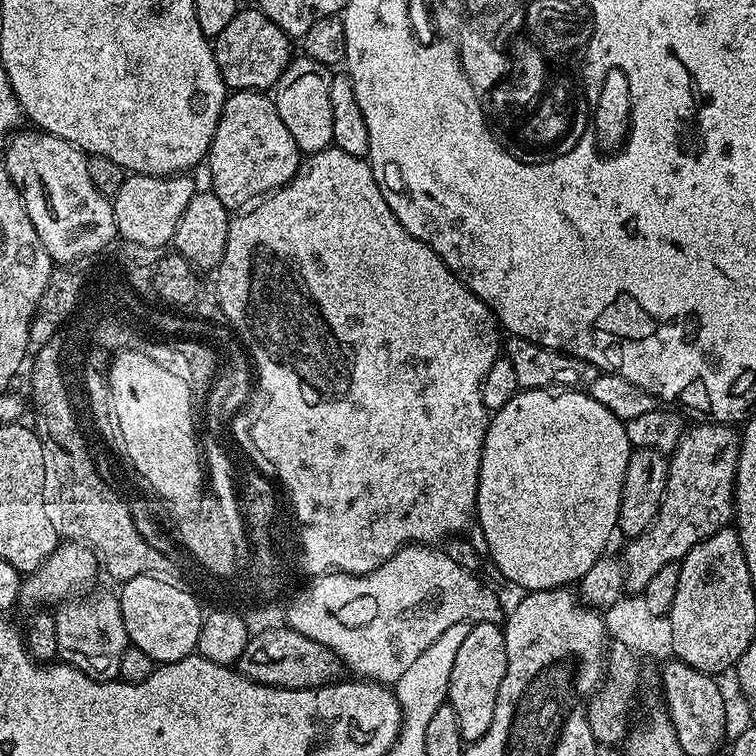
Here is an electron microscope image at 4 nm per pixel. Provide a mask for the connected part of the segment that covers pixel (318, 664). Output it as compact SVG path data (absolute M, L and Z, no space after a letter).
M268 628L249 639L246 650L242 650L242 658L238 662L238 671L255 684L265 684L275 688L323 688L333 683L342 671L339 658L322 642L314 642L306 638L306 634L298 634L293 628Z

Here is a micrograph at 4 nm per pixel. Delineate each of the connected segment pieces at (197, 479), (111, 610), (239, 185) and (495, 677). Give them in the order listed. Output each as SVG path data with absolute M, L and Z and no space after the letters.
M120 356L120 360L113 360L108 382L112 411L136 472L169 505L198 503L200 495L206 492L206 468L198 443L198 424L188 411L185 383L168 376L164 368L148 364L144 356Z
M89 591L87 594L65 600L55 609L58 634L57 657L63 663L82 670L91 680L112 682L119 677L122 654L130 647L126 626L122 622L120 597L113 592Z
M236 90L225 99L206 157L208 172L212 175L210 191L222 206L240 210L275 192L292 181L301 159L300 148L290 138L290 130L286 130L286 122L278 115L271 95L260 90Z
M482 622L472 624L469 634L455 655L454 668L450 671L449 690L446 703L458 714L460 739L471 742L482 738L494 722L494 706L498 702L498 690L506 674L506 638L500 624Z

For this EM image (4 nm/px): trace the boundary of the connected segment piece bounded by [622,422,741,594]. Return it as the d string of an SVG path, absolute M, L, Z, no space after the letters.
M700 422L683 433L677 446L670 453L668 460L668 481L666 492L662 498L662 506L654 518L654 522L640 536L629 539L624 548L622 563L624 565L624 586L629 593L642 594L646 586L650 586L650 578L662 570L662 566L670 566L684 559L684 556L698 542L702 542L719 528L727 528L733 523L736 507L736 471L740 457L741 433L727 424Z

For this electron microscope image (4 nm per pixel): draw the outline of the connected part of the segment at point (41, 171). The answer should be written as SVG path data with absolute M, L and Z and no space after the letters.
M17 131L11 137L7 145L9 148L2 156L2 162L20 190L20 197L24 199L26 206L26 214L30 214L30 222L34 222L34 230L38 230L38 238L42 238L43 244L48 245L48 251L61 260L72 259L80 256L81 253L95 257L102 252L109 237L115 236L116 226L111 199L101 194L98 186L94 186L94 181L90 178L88 156L78 146L57 136L51 136L49 132L24 131Z

